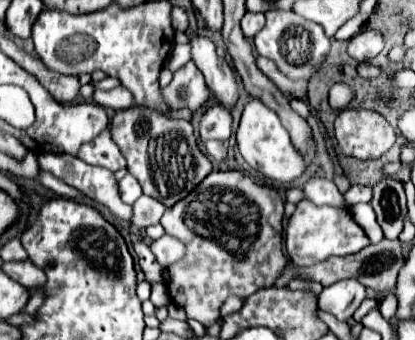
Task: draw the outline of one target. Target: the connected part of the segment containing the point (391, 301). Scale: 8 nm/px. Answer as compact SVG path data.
M395 293L383 295L383 299L379 303L379 311L381 311L383 319L387 319L387 321L391 321L395 317L395 313L397 313L397 297L395 297Z

